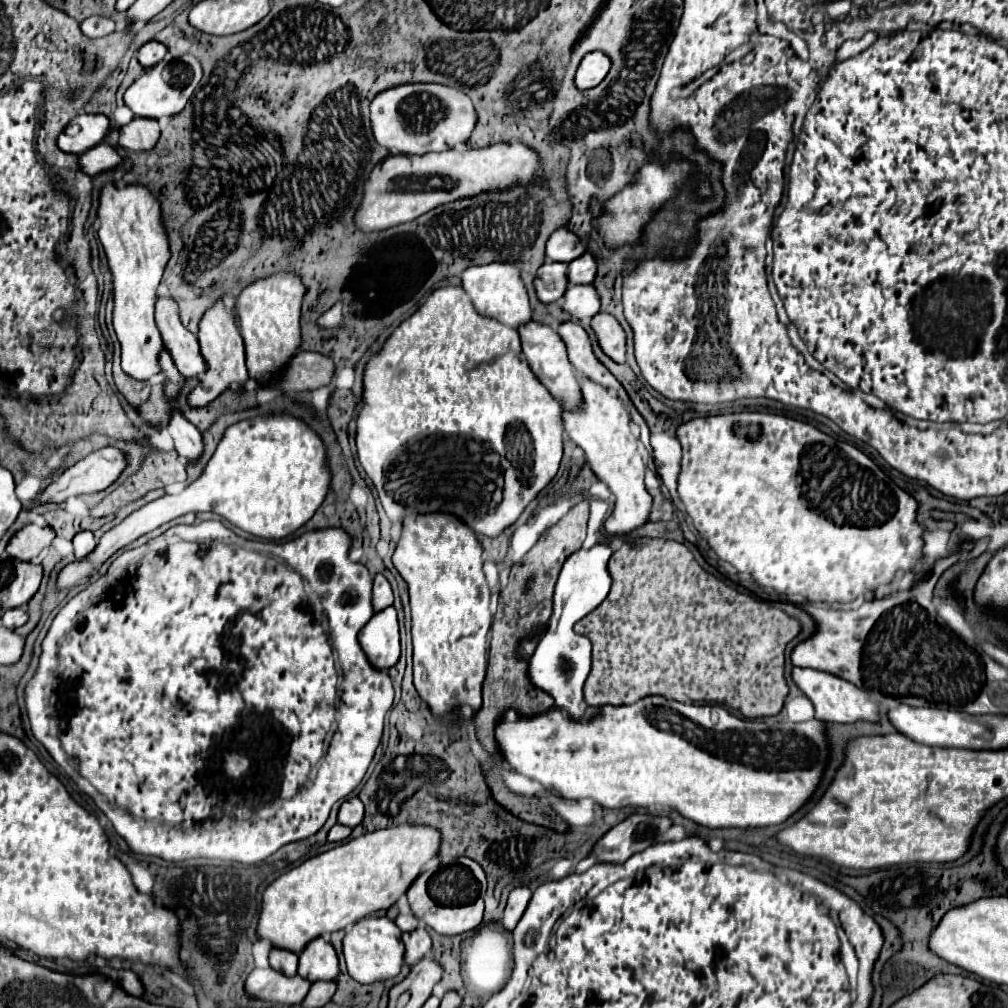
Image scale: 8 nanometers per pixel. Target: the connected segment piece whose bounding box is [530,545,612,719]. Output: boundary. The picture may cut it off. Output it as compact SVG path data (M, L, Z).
M594 545L590 551L580 549L566 559L554 589L552 617L538 641L536 651L530 657L530 679L534 681L534 685L546 689L546 693L554 697L556 705L564 707L566 713L574 715L574 719L582 717L580 703L584 702L583 686L591 670L592 644L588 639L576 635L572 627L606 599L610 591L610 555L612 549L608 545Z

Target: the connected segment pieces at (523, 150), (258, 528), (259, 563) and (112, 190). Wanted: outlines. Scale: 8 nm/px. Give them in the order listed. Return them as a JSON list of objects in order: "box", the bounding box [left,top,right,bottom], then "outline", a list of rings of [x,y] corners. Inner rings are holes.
[{"box":[354,141,540,233],"outline":[[[520,141],[496,143],[486,149],[476,151],[444,151],[426,155],[390,155],[378,163],[364,187],[360,205],[354,213],[354,225],[362,233],[376,233],[390,229],[394,225],[414,221],[426,211],[456,201],[458,197],[468,197],[480,191],[506,189],[510,185],[528,185],[534,177],[540,177],[540,161],[532,149]]]},{"box":[56,413,332,591],"outline":[[[290,413],[258,415],[252,423],[242,419],[226,429],[206,469],[192,485],[178,495],[164,495],[146,503],[142,509],[124,517],[116,527],[108,529],[84,559],[76,559],[58,571],[56,589],[64,591],[78,585],[80,579],[92,575],[92,571],[96,571],[114,553],[184,513],[212,511],[250,535],[262,539],[288,537],[322,505],[330,483],[332,473],[328,467],[326,445],[302,419]]]},{"box":[24,520,394,865],"outline":[[[207,520],[194,525],[175,525],[164,535],[148,541],[146,545],[128,549],[122,555],[118,555],[102,577],[98,577],[94,583],[90,583],[82,593],[74,597],[76,605],[72,605],[72,599],[68,601],[70,623],[52,621],[42,641],[38,669],[24,689],[26,711],[30,717],[34,737],[48,749],[48,753],[74,780],[79,790],[90,796],[96,806],[112,821],[116,833],[128,843],[128,847],[134,853],[154,855],[164,861],[186,861],[202,857],[244,865],[260,863],[272,853],[276,853],[276,849],[280,849],[282,845],[306,839],[322,829],[332,805],[338,799],[348,797],[366,775],[374,751],[382,739],[384,717],[394,701],[394,687],[388,671],[378,671],[376,667],[372,667],[372,663],[368,663],[356,639],[356,633],[374,615],[374,607],[372,575],[362,563],[354,563],[348,557],[352,547],[350,533],[342,527],[326,527],[302,533],[300,537],[286,539],[282,543],[242,539],[242,545],[236,545],[236,539],[242,537],[234,535],[220,521]],[[266,553],[288,553],[288,565],[284,561],[276,561],[270,569],[270,559]],[[317,597],[322,598],[323,605],[320,609],[312,605],[312,601],[317,605]],[[244,611],[250,613],[250,621],[244,619]],[[326,618],[328,625],[322,623]],[[334,721],[338,729],[332,737],[328,737],[328,731]],[[232,741],[234,749],[246,753],[252,761],[248,775],[240,781],[226,777],[222,771],[224,753],[232,751]]]},{"box":[98,185,170,379],"outline":[[[106,185],[100,195],[98,217],[98,237],[114,277],[112,325],[122,347],[122,369],[134,379],[150,379],[160,373],[156,357],[158,349],[162,349],[162,337],[154,323],[154,305],[164,265],[170,259],[166,231],[160,221],[160,205],[142,185]]]}]

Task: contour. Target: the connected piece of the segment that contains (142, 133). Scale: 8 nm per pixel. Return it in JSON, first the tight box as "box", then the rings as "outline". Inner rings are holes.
{"box":[120,117,160,151],"outline":[[[136,117],[120,129],[120,147],[130,151],[148,151],[158,143],[160,127],[156,119]]]}

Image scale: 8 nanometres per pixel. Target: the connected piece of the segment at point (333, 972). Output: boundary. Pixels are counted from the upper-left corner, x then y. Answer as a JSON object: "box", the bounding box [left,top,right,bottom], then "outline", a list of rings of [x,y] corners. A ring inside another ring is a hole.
{"box":[298,937,340,983],"outline":[[[318,937],[318,941],[310,941],[310,945],[306,945],[306,949],[300,953],[298,975],[310,983],[336,981],[340,967],[334,947],[322,937]]]}

